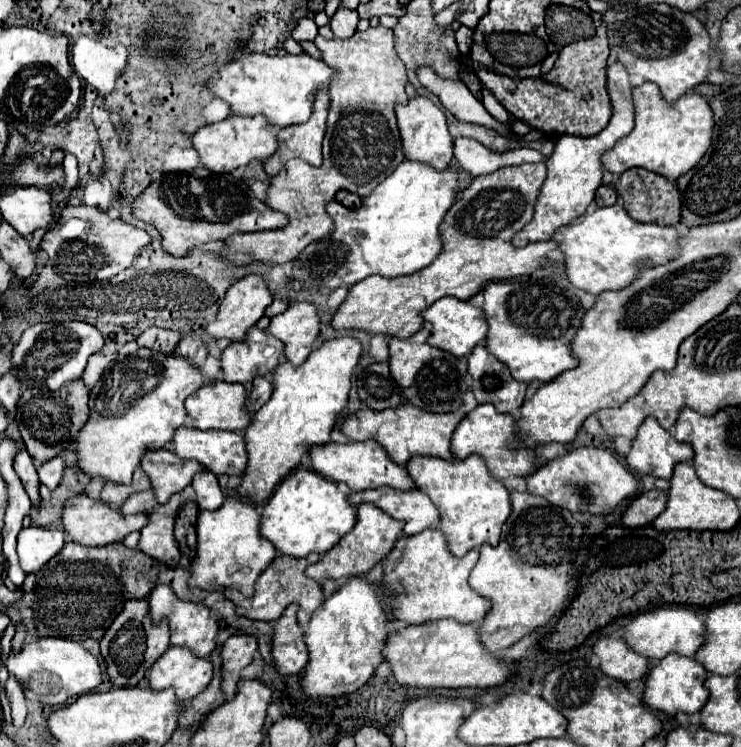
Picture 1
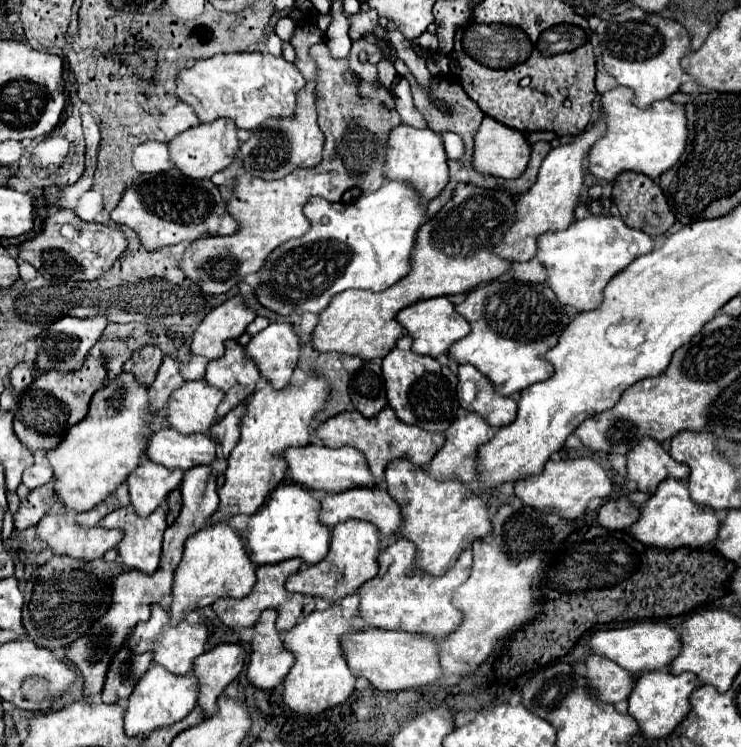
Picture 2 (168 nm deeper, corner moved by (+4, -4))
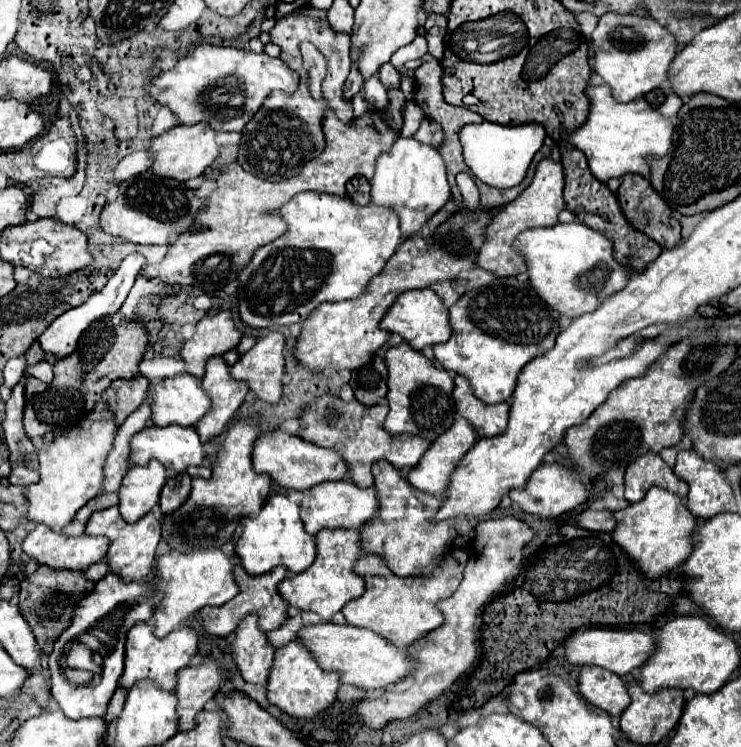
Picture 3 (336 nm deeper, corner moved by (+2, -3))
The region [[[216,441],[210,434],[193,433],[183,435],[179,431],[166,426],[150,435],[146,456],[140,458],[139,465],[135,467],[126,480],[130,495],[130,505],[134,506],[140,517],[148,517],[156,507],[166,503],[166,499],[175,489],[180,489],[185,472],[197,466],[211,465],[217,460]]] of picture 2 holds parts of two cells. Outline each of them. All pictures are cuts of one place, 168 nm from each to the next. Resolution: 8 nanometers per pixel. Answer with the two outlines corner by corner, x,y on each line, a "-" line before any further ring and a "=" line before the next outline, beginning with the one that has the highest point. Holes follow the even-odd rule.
166,426
150,435
145,457
167,469
184,469
187,472
188,469
214,463
217,460
216,446
210,434
183,435
=
146,457
140,458
139,465
128,475
126,480
130,495
130,505
134,506
136,513
140,517
148,517
156,507
166,503
171,491
180,489
185,472
184,469
167,469
164,465
154,463

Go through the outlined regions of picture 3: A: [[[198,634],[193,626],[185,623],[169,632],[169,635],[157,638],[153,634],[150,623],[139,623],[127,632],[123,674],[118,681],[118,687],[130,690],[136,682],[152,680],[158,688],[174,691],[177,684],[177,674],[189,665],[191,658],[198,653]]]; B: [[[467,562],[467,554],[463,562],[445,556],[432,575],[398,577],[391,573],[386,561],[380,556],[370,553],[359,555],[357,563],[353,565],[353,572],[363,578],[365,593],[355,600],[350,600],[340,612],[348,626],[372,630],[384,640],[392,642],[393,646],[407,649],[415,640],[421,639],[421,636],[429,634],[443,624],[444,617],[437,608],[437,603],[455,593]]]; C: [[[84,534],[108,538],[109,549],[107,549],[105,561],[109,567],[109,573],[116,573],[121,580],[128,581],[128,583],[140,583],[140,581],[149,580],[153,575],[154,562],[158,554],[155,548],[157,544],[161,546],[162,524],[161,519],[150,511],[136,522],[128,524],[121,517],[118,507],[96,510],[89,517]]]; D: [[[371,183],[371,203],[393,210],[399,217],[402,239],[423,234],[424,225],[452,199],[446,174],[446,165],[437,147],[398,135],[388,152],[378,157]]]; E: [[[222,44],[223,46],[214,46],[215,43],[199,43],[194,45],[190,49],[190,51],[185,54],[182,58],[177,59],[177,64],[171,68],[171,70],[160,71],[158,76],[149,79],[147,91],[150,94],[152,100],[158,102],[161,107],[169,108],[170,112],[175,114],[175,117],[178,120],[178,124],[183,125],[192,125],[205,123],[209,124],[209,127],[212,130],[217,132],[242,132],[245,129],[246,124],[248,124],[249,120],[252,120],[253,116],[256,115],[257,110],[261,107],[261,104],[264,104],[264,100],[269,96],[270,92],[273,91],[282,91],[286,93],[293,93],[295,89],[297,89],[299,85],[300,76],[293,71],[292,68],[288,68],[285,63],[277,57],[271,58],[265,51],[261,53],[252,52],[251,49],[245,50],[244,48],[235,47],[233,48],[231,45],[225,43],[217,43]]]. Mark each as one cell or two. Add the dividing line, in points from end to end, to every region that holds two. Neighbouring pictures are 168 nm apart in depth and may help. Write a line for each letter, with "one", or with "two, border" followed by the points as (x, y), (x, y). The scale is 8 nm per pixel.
A: one
B: one
C: one
D: one
E: one

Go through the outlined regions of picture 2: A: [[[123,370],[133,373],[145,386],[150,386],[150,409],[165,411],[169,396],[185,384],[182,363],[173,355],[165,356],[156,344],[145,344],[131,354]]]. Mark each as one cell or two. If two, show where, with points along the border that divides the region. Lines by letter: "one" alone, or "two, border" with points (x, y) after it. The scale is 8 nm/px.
A: two, border (166, 356), (158, 366), (156, 376), (150, 385)

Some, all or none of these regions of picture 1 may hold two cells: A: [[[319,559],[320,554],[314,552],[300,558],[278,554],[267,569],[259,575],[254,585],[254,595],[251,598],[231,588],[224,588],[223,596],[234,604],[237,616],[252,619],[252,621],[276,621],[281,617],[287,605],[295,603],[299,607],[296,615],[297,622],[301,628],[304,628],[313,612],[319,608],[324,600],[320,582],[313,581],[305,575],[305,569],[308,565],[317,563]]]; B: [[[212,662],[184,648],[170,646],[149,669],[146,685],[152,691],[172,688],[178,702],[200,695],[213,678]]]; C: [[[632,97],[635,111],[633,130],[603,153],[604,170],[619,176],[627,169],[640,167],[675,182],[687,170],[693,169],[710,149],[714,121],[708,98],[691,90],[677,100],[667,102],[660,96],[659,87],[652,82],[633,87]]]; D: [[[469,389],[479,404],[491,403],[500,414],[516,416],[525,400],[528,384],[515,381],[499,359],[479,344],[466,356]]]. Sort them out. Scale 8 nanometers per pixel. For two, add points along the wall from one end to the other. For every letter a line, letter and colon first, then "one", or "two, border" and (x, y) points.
A: one
B: one
C: one
D: one

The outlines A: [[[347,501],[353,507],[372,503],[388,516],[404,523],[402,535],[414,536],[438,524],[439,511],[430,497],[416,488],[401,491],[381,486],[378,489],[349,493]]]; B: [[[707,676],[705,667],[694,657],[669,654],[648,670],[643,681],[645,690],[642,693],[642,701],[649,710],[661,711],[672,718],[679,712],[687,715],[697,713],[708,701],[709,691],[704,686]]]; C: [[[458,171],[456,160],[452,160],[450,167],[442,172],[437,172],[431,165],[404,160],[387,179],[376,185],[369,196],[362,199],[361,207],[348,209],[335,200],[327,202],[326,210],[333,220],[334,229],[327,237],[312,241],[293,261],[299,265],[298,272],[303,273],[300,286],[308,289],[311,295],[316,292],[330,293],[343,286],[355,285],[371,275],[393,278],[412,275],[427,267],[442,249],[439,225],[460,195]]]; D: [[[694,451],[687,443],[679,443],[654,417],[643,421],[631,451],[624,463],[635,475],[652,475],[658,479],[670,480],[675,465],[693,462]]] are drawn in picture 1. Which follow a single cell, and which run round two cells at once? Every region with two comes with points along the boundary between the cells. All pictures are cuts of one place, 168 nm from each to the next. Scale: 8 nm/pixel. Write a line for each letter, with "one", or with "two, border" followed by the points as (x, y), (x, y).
A: one
B: one
C: one
D: one

